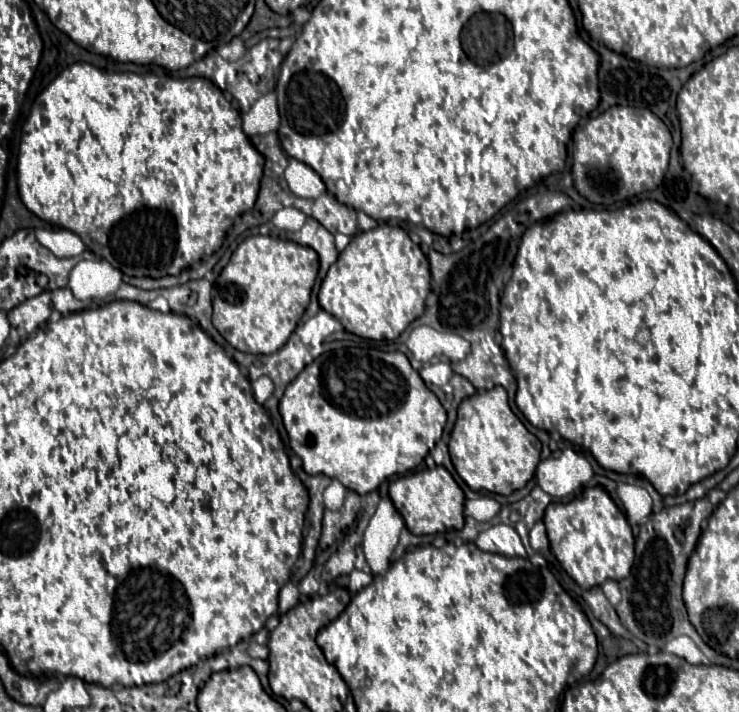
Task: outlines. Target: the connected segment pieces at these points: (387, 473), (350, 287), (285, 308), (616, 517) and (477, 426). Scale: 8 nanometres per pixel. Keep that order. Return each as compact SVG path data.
M335 350L335 352L327 352L327 354L321 354L319 358L315 358L311 364L307 364L307 368L303 368L303 372L287 386L285 390L285 396L281 398L279 402L279 412L281 412L281 418L283 418L283 426L287 430L287 436L289 436L289 446L291 450L301 458L303 462L303 470L307 474L325 474L329 478L335 478L339 480L345 488L365 496L373 490L377 490L377 486L391 478L391 476L397 476L397 474L405 474L407 470L413 470L415 466L419 466L423 462L423 458L427 456L429 448L441 438L443 434L443 426L447 422L447 414L445 414L445 408L441 406L439 398L425 386L423 380L419 380L419 372L411 368L407 356L403 352L381 352L381 350Z
M385 224L353 236L329 268L319 290L319 304L355 336L393 340L423 314L429 290L431 272L427 256L403 228Z
M261 234L245 238L213 284L213 326L241 352L277 352L309 306L317 272L319 256L313 248Z
M585 488L581 496L567 504L551 502L543 516L551 550L565 572L581 586L601 586L605 580L623 580L633 564L633 534L625 514L601 488Z
M495 386L493 390L469 396L461 402L449 440L449 454L457 474L471 490L509 496L535 476L541 442L513 414L505 388Z

